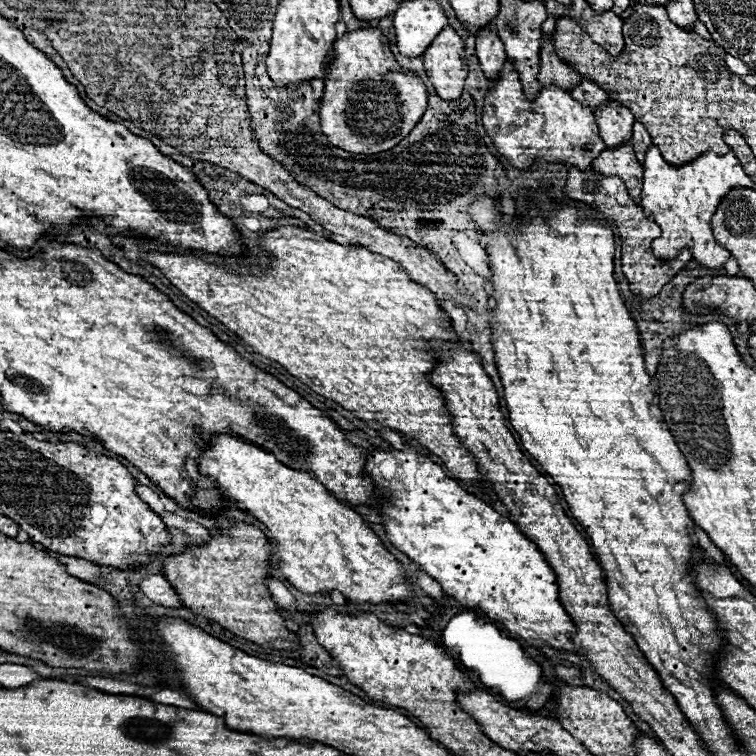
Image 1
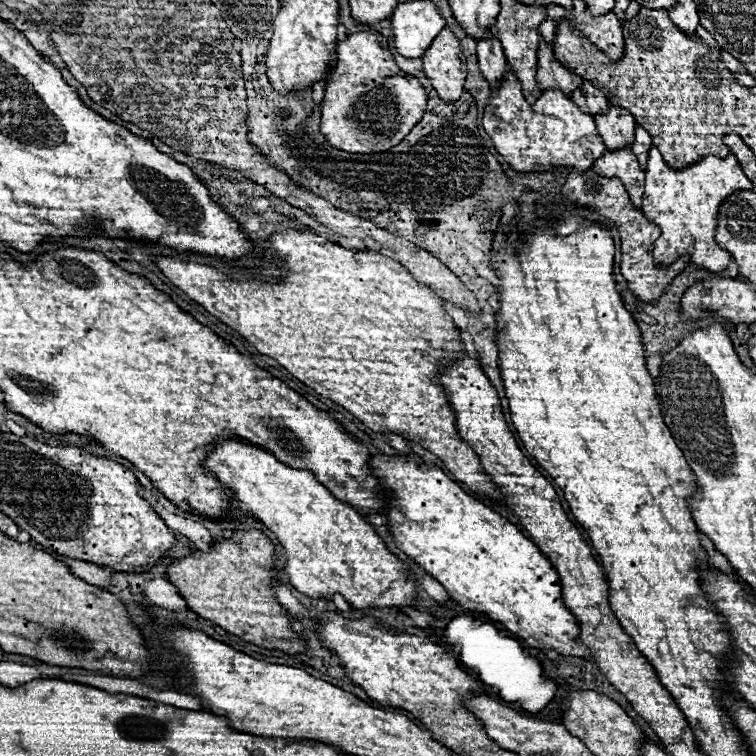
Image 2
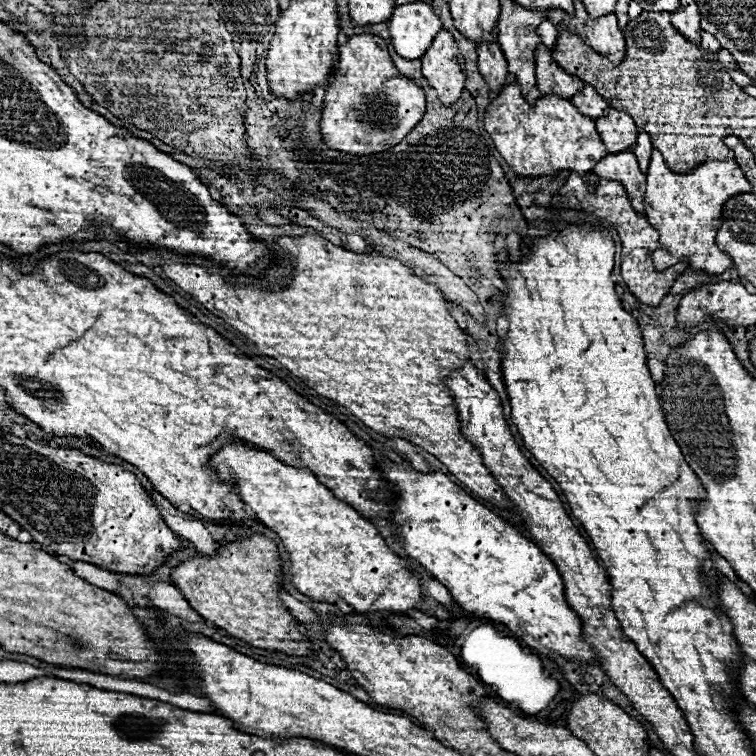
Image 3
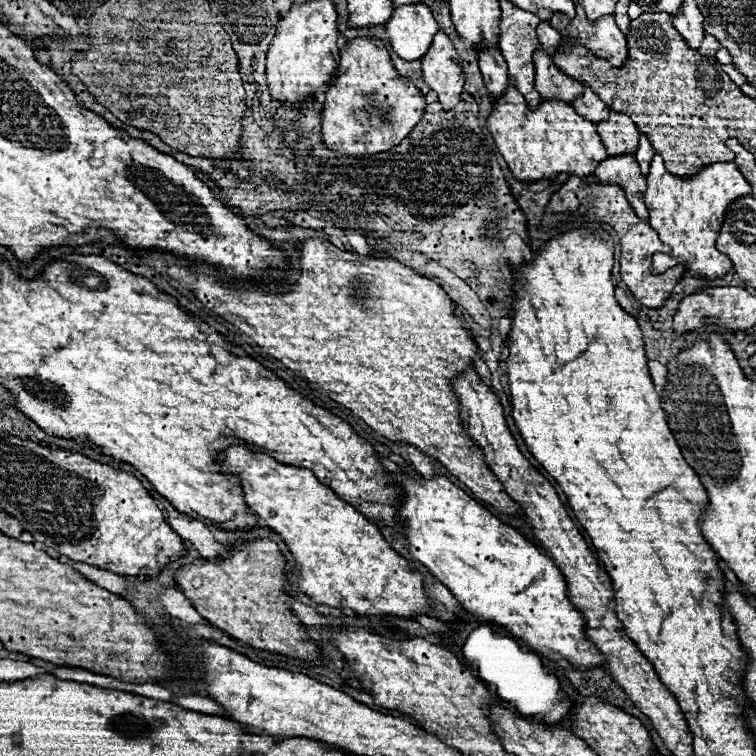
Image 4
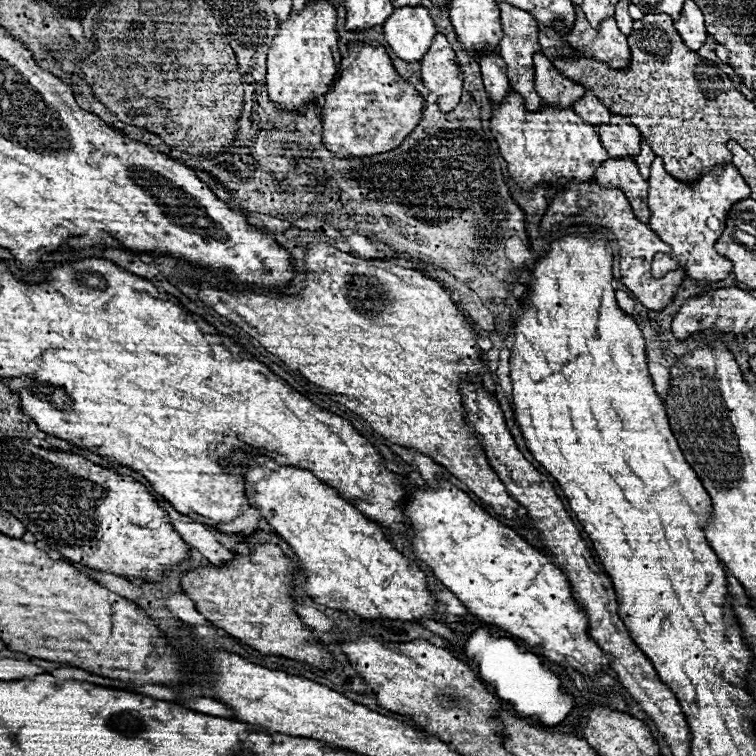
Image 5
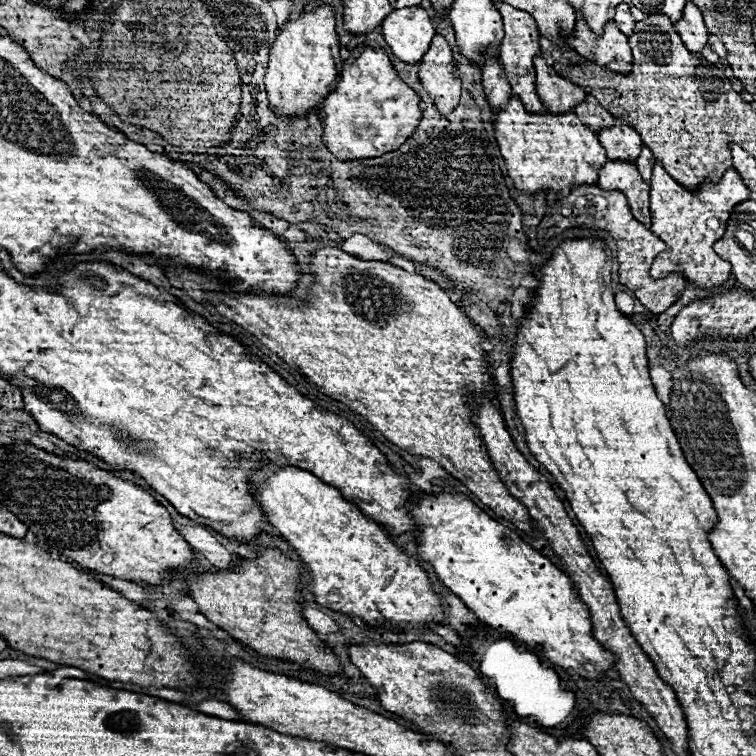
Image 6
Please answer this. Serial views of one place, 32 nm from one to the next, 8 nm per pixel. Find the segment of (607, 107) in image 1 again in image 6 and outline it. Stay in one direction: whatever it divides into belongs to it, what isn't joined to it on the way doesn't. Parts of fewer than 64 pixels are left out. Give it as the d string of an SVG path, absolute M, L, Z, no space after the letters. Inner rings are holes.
M614 118L614 126L602 128L598 132L598 138L608 152L608 160L634 162L640 156L642 150L640 134L632 126L626 126L624 120L620 118Z

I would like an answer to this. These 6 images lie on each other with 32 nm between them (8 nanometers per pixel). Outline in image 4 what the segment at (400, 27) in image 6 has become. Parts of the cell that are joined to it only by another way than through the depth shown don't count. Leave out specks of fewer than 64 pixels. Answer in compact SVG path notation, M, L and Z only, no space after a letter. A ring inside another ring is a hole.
M422 2L394 8L392 18L386 22L388 40L394 52L404 60L420 60L438 30L438 20Z

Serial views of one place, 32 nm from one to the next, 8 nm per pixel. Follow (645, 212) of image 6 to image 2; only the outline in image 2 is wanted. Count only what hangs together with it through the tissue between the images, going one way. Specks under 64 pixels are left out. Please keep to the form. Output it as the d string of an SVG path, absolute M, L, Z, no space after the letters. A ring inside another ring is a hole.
M620 148L620 150L606 150L598 160L594 160L592 166L598 174L604 174L606 178L620 178L630 194L630 200L636 208L642 204L642 192L644 192L644 170L640 168L632 148Z

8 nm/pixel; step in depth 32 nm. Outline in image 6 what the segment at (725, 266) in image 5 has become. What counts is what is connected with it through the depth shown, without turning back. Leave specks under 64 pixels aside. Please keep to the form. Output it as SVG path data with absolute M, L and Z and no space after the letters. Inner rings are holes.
M654 160L650 180L650 230L668 244L668 252L662 252L654 258L650 276L654 280L660 280L666 278L666 274L670 272L680 272L686 280L694 282L700 288L720 286L730 276L732 266L730 262L718 258L712 246L714 242L718 242L718 238L722 238L734 206L738 202L744 202L746 198L750 198L750 190L734 168L728 168L718 182L706 180L702 188L688 190L682 184L678 184L658 160Z

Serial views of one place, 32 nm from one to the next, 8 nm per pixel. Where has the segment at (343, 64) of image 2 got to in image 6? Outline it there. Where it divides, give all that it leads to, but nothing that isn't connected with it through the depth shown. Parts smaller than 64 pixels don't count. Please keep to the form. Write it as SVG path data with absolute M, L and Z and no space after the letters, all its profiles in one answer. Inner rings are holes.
M356 46L350 50L350 58L344 60L342 64L342 72L336 88L324 100L324 144L338 160L374 158L398 150L404 144L404 140L412 136L418 122L422 120L420 104L422 104L420 96L396 74L384 48Z

